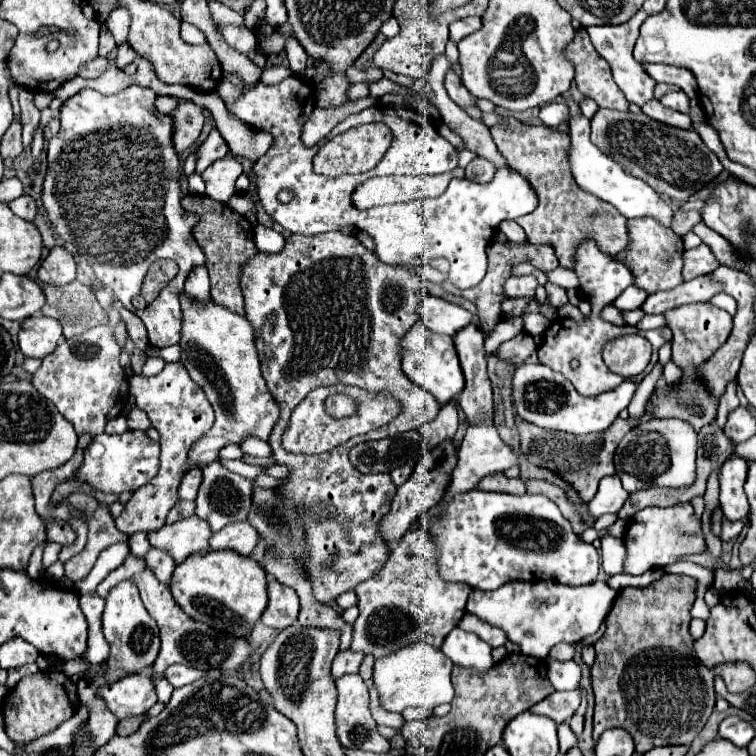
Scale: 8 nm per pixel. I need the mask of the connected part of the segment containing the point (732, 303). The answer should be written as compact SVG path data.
M716 294L716 296L712 296L708 302L710 302L712 306L718 306L718 308L730 312L730 314L736 312L736 300L734 300L732 296L728 296L728 294Z

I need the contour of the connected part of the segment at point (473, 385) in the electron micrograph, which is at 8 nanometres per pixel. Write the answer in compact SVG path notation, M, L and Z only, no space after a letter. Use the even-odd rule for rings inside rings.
M474 324L460 328L454 334L454 346L464 370L466 386L460 394L460 408L474 424L480 412L492 410L492 386L486 376L486 354L484 354L484 332Z

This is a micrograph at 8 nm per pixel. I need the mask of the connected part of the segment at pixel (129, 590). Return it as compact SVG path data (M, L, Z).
M122 582L110 590L106 596L106 608L102 614L102 630L110 644L110 656L102 662L102 684L112 684L116 680L122 680L124 676L138 674L146 668L150 668L160 652L160 638L158 638L158 626L148 616L138 588L130 582Z

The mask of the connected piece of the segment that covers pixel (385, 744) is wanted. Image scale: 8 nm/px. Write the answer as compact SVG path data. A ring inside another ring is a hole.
M346 674L336 680L338 688L338 706L336 706L336 734L340 738L340 744L346 748L358 748L366 752L376 752L376 754L386 754L390 750L390 742L382 738L376 730L376 722L370 714L370 696L364 680L358 674Z

